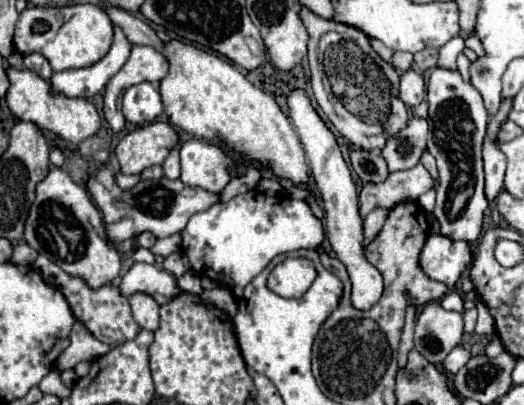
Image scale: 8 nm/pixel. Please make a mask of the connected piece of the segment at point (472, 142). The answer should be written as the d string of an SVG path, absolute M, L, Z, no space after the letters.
M434 68L426 88L426 100L430 104L428 152L436 158L440 172L434 216L440 222L440 234L452 240L466 240L476 244L478 236L482 236L482 218L484 210L488 208L482 168L482 140L486 134L488 114L480 92L470 82L464 82L458 70Z

